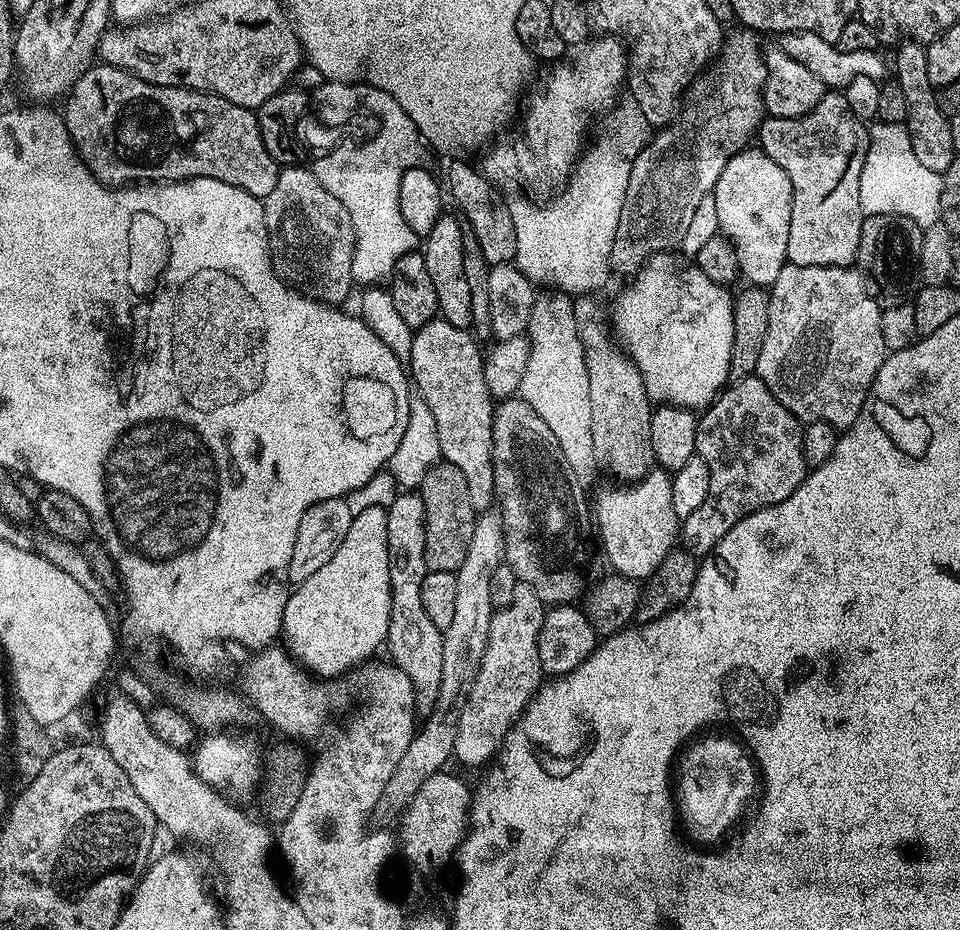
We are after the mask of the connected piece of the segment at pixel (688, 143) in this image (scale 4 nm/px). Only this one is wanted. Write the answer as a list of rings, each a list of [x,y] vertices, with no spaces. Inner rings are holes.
[[[739,31],[723,41],[718,58],[688,85],[675,115],[634,158],[610,252],[611,267],[617,273],[635,273],[654,253],[675,249],[675,244],[683,245],[698,202],[715,188],[722,170],[726,170],[726,162],[749,147],[748,139],[757,135],[760,121],[766,116],[764,83],[768,65],[756,45],[757,33]]]

